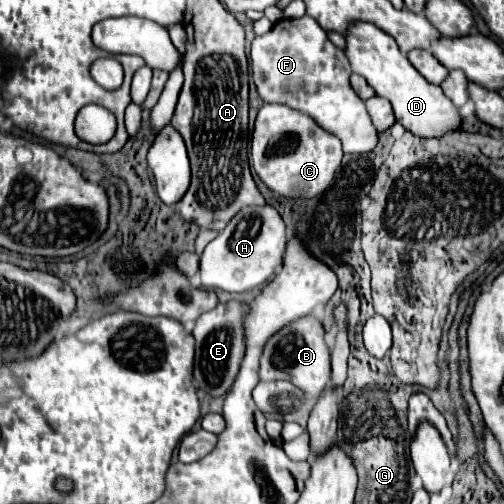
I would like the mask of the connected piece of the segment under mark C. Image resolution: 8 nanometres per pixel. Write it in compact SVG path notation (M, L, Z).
M264 104L254 124L250 158L258 178L272 192L284 198L314 198L332 184L342 162L342 148L334 134L322 130L302 112L282 108L282 104Z

